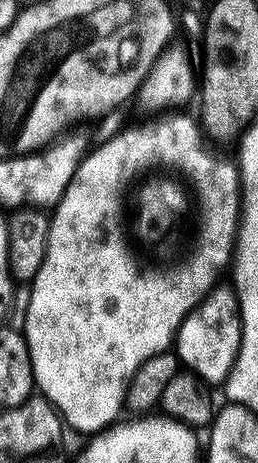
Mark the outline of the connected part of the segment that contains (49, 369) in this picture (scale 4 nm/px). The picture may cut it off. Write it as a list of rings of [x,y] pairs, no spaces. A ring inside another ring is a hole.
[[[171,113],[168,119],[144,122],[136,127],[127,127],[118,132],[123,139],[123,163],[119,163],[119,187],[109,185],[105,189],[81,189],[70,185],[59,198],[53,208],[49,222],[51,229],[47,238],[45,261],[41,261],[41,269],[37,269],[35,278],[29,284],[31,296],[27,299],[27,316],[23,319],[22,334],[27,341],[31,354],[31,364],[35,374],[35,387],[42,398],[49,400],[59,412],[64,424],[75,431],[91,431],[98,433],[114,424],[120,418],[127,397],[127,382],[149,361],[149,357],[157,357],[174,344],[176,335],[184,317],[194,310],[206,298],[208,292],[219,281],[219,273],[223,266],[230,264],[233,259],[236,239],[199,239],[199,231],[203,231],[203,191],[199,191],[199,183],[195,179],[223,179],[223,175],[239,175],[238,166],[231,163],[218,163],[209,152],[203,148],[204,132],[200,124],[195,123],[183,113]],[[147,131],[155,131],[151,139],[143,139]],[[127,139],[143,139],[143,143],[127,143]]]

